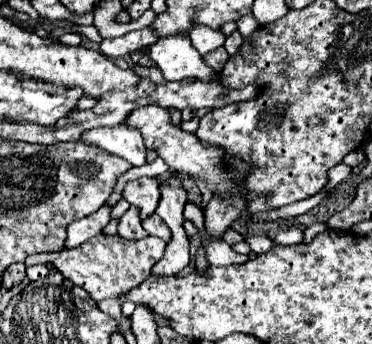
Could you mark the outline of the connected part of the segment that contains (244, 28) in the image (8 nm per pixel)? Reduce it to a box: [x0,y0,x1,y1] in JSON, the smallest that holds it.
[236,16,258,36]

